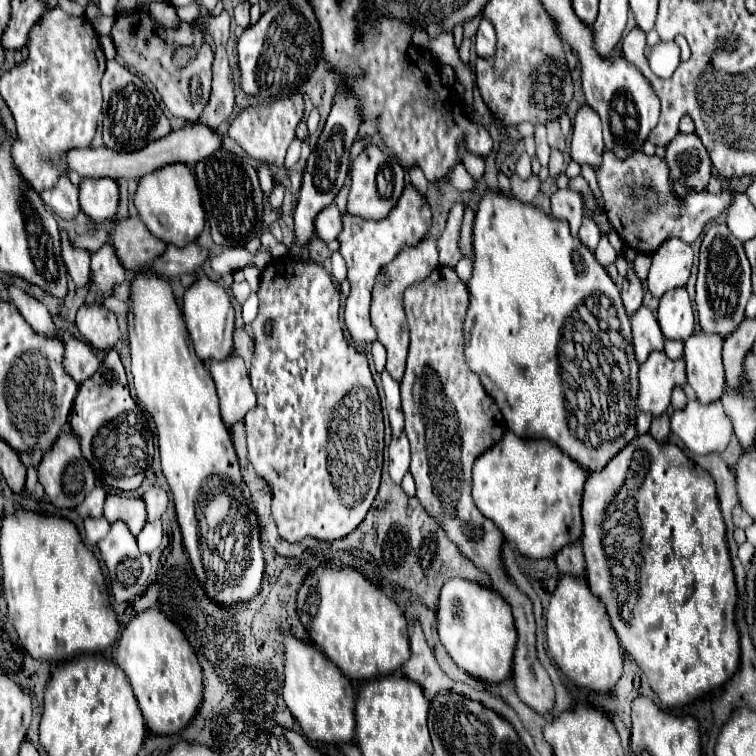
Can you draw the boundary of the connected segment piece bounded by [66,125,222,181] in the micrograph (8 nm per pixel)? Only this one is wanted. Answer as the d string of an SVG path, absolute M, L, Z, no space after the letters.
M186 125L178 131L172 131L170 135L162 137L160 141L154 141L150 145L146 145L140 151L132 151L132 153L116 153L108 147L102 149L74 149L72 153L66 155L66 163L72 171L76 171L80 177L110 177L110 179L136 179L142 177L146 173L152 173L154 169L160 169L168 163L186 163L186 165L194 165L202 159L206 159L208 155L212 155L218 147L220 147L220 133L202 127L202 125Z

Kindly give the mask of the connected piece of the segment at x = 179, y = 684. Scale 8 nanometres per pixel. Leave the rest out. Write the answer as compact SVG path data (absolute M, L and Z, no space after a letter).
M146 609L126 625L116 641L116 663L134 689L150 733L172 735L194 719L202 703L202 667L184 633L160 609Z

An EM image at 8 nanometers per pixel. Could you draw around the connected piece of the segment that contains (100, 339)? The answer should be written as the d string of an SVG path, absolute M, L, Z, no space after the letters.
M82 305L78 309L76 327L92 347L102 351L114 349L120 339L116 315L102 305Z

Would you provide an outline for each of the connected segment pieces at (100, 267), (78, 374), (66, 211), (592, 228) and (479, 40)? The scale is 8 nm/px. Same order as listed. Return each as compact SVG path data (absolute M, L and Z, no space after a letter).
M108 239L104 249L98 249L92 255L92 275L94 285L104 297L112 295L112 287L126 279L124 265L120 265L120 261L116 261L116 253L112 253L112 239Z
M72 339L66 343L66 355L64 355L64 369L78 381L84 383L88 377L92 377L100 367L98 357L92 353L90 345L78 339Z
M66 177L60 179L50 191L48 191L48 201L44 197L44 203L48 203L48 207L64 217L66 221L74 219L78 213L80 213L80 207L78 207L78 187L74 187Z
M584 215L584 221L582 221L582 227L580 227L580 241L594 253L596 247L598 247L598 241L600 241L600 229L598 225L588 217Z
M486 19L480 21L474 43L476 43L478 57L492 57L492 53L496 51L496 33L494 33L494 27L490 21L486 21Z

